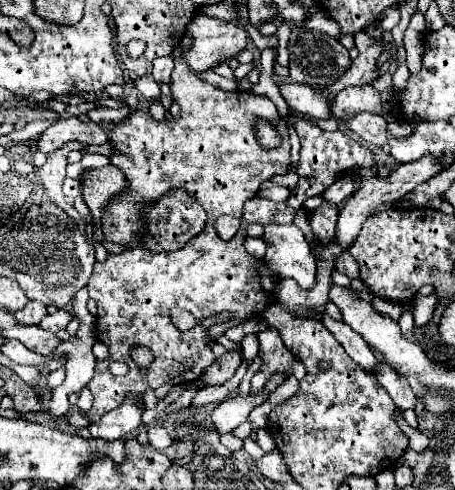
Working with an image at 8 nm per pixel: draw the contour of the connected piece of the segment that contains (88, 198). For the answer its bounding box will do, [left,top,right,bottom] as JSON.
[80,165,126,217]

